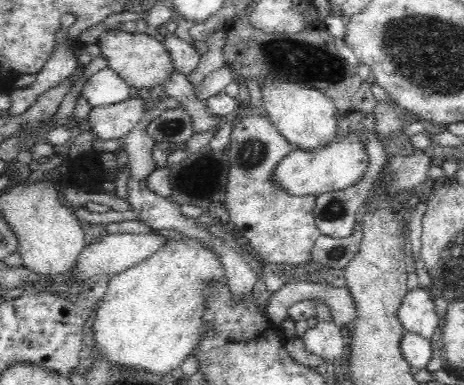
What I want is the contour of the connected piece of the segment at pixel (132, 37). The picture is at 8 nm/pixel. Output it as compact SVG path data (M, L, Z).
M120 27L116 31L104 31L99 36L97 45L100 53L108 62L108 67L116 72L118 76L121 76L130 86L134 86L134 88L163 86L164 80L176 71L174 63L172 63L172 59L163 43L146 33L129 33Z

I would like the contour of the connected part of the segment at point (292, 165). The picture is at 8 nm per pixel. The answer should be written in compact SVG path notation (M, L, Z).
M350 133L338 134L330 144L322 146L320 150L306 152L292 147L288 156L282 158L276 165L271 180L294 197L320 195L330 191L344 190L356 184L364 176L368 163L366 148L364 149L360 139Z

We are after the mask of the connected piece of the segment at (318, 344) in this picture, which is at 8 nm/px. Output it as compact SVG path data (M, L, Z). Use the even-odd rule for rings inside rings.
M318 321L301 339L306 351L318 354L329 363L334 363L344 349L341 327L334 321Z

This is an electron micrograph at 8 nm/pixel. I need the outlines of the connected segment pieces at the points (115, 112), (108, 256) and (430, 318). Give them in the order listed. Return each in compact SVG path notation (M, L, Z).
M140 98L96 106L89 112L88 128L102 140L118 140L128 134L144 115L144 101Z
M138 230L107 235L96 244L86 245L80 251L80 254L77 254L78 260L76 260L76 266L74 266L74 277L82 283L86 283L90 278L99 275L108 275L112 278L116 274L140 265L151 258L152 254L160 249L166 240L166 236L146 234Z
M426 288L413 289L404 295L396 316L404 331L432 339L438 326L438 316Z

